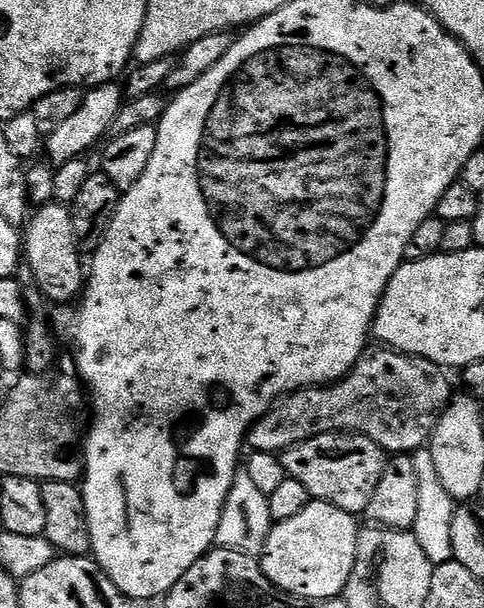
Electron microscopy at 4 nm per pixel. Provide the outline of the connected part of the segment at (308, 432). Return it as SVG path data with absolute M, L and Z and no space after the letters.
M390 349L378 350L368 350L355 364L355 368L338 383L329 383L322 387L305 387L302 391L292 391L291 394L276 401L251 426L247 434L250 450L282 453L313 437L336 433L364 435L388 453L414 453L426 448L435 434L441 417L447 412L447 406L453 401L451 379L447 376L450 374L438 363L425 357L406 355Z

